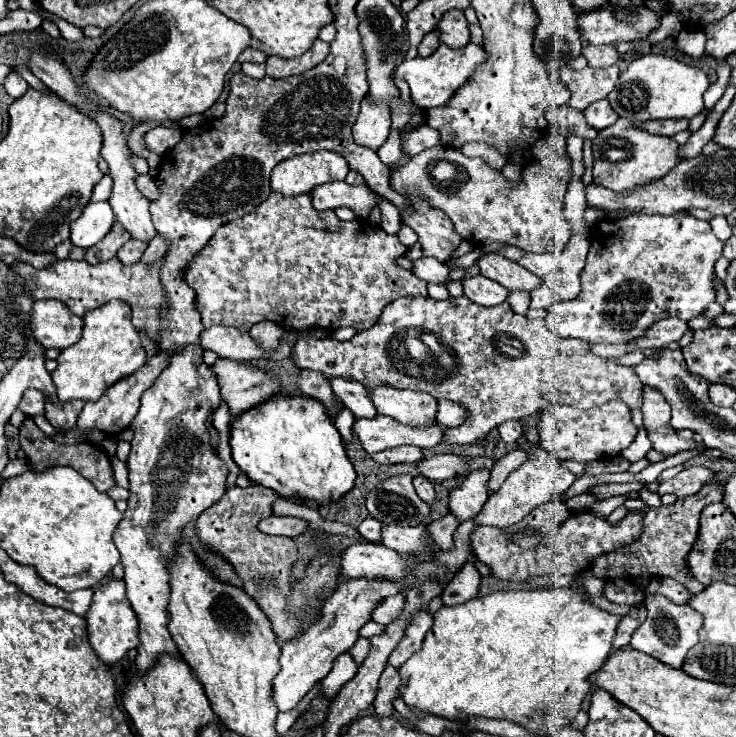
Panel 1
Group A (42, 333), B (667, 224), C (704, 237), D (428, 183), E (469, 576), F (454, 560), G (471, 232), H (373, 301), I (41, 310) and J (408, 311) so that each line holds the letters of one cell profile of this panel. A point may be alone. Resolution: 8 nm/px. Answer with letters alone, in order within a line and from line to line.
A I
B C
D G
E
F
H
J

